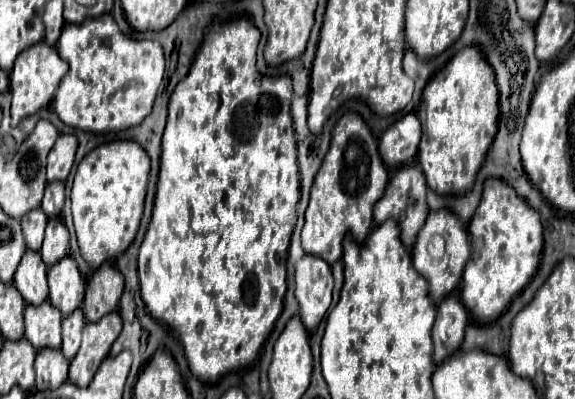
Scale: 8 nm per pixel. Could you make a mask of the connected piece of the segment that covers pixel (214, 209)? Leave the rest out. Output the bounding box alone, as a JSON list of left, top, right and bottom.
[139,16,301,382]

